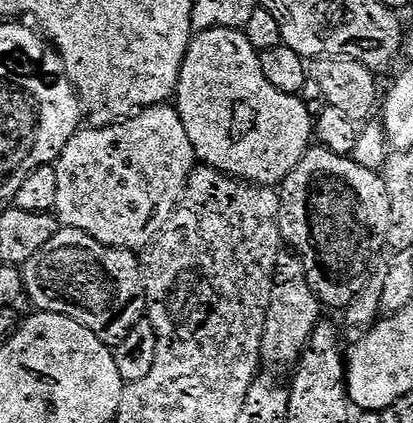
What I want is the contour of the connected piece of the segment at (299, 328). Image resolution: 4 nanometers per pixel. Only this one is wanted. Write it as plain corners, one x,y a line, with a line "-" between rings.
303,275
278,278
267,303
267,315
261,324
261,361
271,369
294,366
306,346
312,330
321,320
321,304

